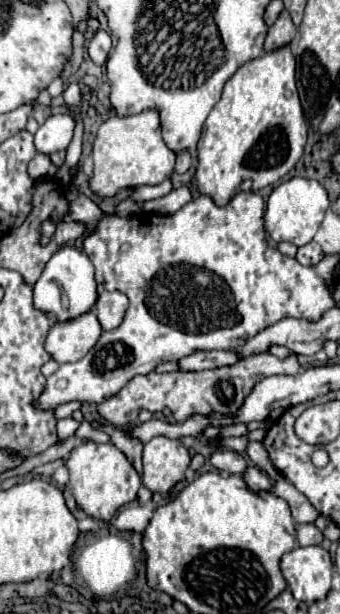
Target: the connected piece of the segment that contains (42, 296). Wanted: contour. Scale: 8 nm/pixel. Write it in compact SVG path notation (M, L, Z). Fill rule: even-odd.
M63 244L47 262L41 278L33 288L33 300L37 308L43 312L55 312L59 320L71 320L71 316L79 316L79 312L91 310L97 296L97 284L93 278L93 264L83 254L83 250Z

